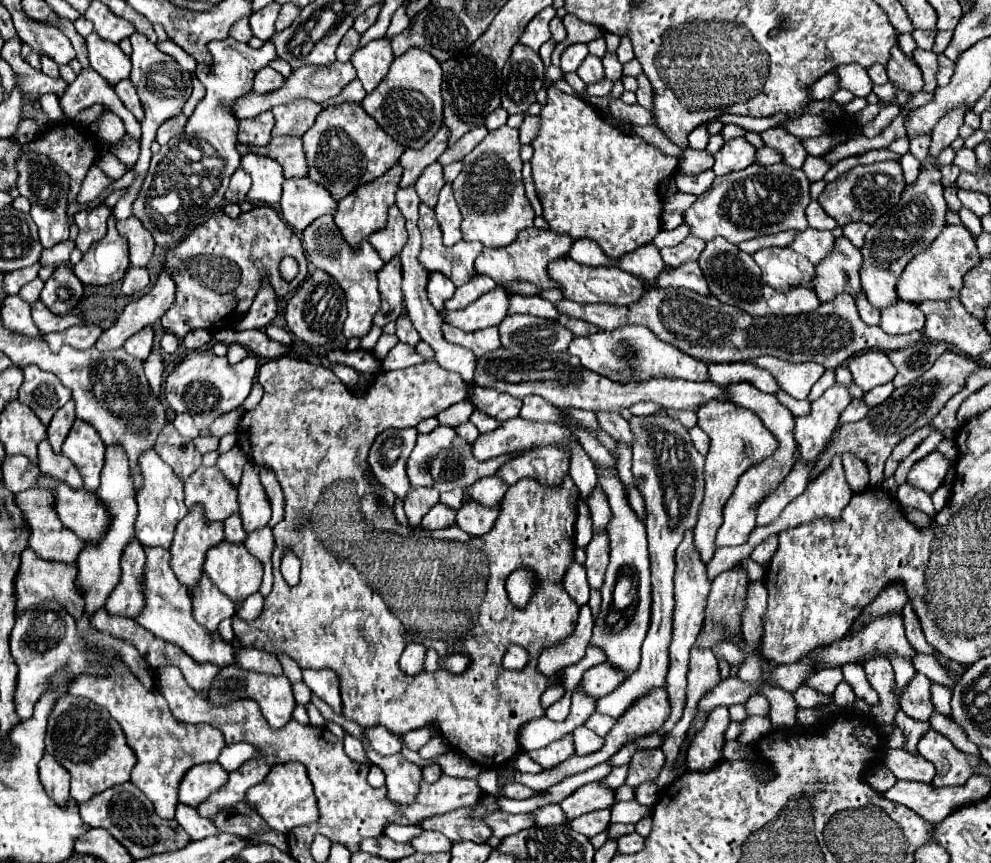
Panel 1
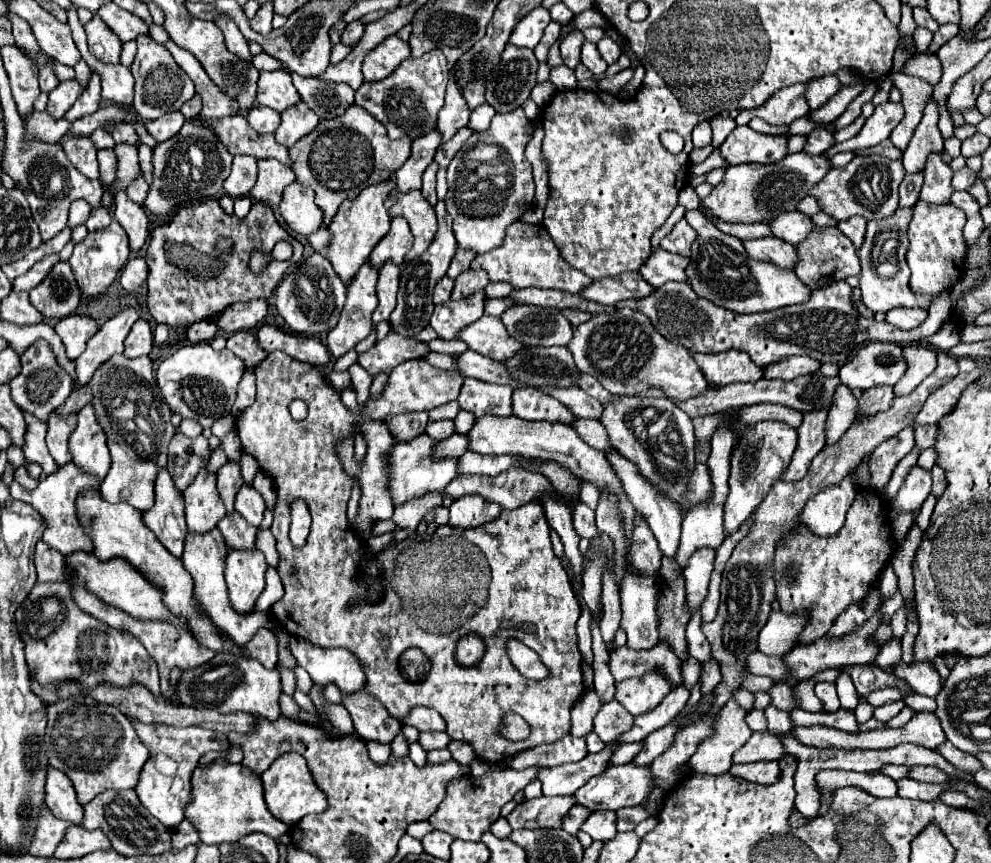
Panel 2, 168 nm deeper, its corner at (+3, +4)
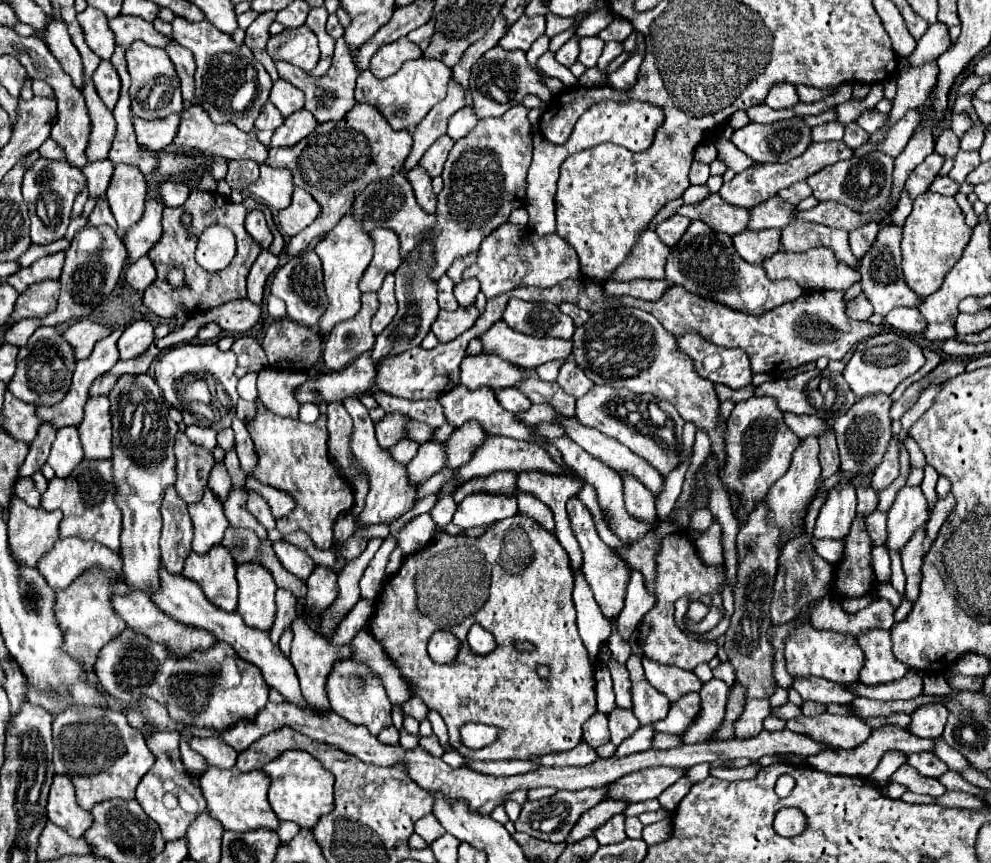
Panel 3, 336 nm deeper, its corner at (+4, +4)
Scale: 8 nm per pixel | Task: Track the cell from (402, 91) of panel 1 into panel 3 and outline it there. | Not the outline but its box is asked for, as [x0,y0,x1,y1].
[356,58,452,130]

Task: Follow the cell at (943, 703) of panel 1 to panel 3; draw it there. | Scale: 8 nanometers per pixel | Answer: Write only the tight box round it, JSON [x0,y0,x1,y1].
[858,630,908,686]

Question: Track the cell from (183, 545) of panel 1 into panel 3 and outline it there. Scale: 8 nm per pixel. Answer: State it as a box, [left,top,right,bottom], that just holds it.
[184,544,236,612]

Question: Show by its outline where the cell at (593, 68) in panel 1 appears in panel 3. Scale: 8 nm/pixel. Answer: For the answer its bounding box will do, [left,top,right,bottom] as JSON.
[578,36,604,68]

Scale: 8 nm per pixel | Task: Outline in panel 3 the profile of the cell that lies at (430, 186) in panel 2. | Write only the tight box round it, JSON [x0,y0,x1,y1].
[408,166,436,214]

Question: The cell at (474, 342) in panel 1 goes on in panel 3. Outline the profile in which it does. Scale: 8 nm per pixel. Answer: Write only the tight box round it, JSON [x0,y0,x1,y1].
[480,320,572,368]

